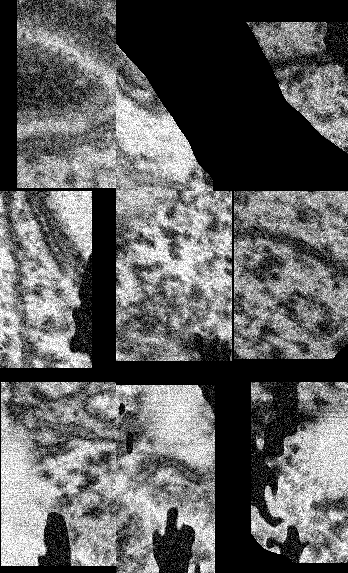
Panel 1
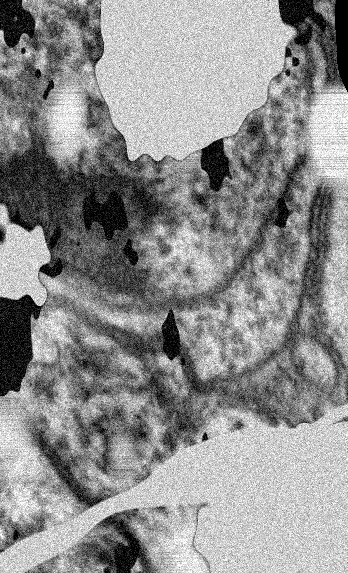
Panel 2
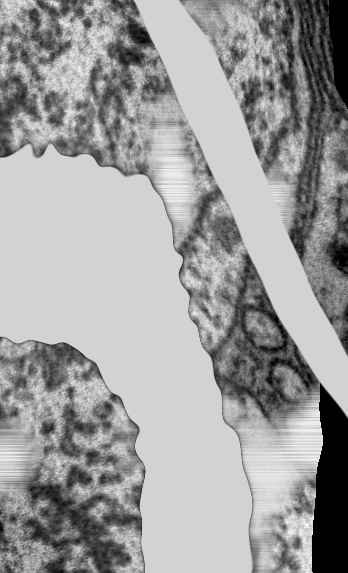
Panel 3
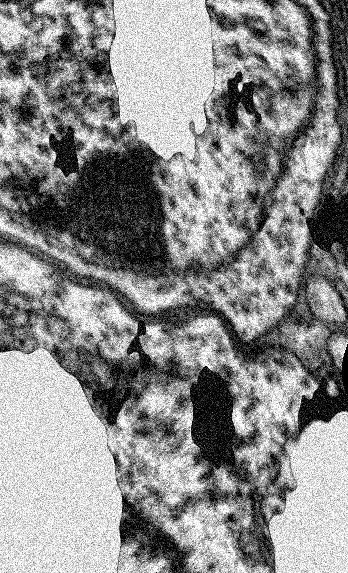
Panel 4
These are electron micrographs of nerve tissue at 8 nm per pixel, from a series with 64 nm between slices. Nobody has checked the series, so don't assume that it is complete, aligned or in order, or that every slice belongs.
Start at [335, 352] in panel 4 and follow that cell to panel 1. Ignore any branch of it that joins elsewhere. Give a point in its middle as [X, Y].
[112, 405]

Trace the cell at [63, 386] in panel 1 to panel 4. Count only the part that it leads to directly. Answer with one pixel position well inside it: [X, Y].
[324, 301]

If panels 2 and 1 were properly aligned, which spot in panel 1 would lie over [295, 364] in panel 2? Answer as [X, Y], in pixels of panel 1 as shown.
[30, 393]

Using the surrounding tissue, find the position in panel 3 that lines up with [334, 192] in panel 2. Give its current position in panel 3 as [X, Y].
[321, 162]

